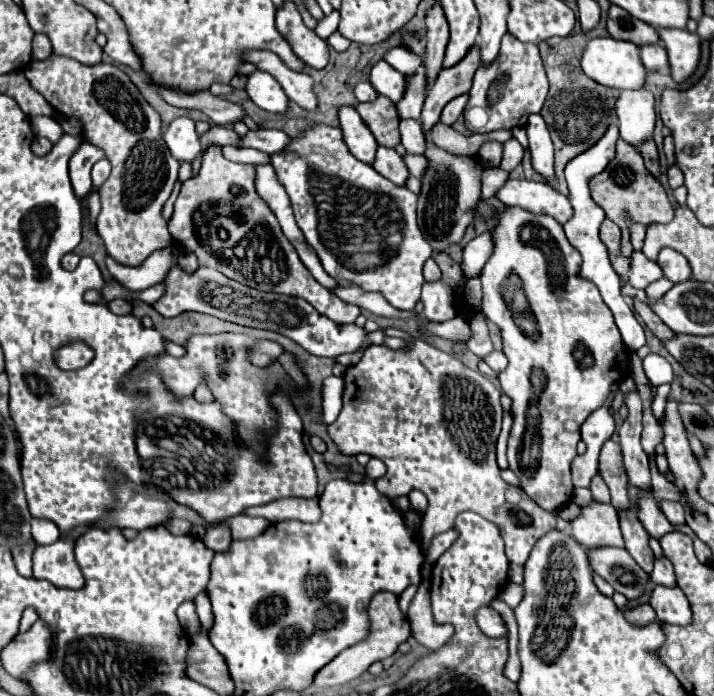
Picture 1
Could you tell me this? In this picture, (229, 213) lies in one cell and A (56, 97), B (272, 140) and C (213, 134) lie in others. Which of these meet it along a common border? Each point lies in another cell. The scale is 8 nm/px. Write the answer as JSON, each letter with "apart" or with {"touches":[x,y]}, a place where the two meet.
{"A":{"touches":[169,233]},"B":{"touches":[253,148]},"C":{"touches":[221,145]}}

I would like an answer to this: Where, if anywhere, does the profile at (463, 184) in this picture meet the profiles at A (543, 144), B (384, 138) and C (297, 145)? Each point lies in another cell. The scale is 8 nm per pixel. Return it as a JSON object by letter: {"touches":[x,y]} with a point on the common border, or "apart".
{"A":"apart","B":"apart","C":{"touches":[420,227]}}

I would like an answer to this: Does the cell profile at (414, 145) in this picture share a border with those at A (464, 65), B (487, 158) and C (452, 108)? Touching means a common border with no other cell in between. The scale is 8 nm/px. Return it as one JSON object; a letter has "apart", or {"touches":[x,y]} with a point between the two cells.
{"A":{"touches":[423,129]},"B":"apart","C":"apart"}

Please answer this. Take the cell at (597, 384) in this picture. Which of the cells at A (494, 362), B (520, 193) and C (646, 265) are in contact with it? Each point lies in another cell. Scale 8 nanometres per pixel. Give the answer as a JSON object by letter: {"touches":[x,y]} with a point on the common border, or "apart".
{"A":{"touches":[506,360]},"B":{"touches":[537,213]},"C":"apart"}

